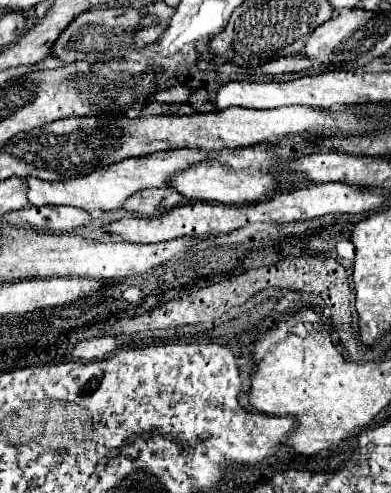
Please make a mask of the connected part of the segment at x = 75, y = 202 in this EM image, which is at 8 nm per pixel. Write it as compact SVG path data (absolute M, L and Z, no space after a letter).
M167 150L167 152L155 152L151 156L139 156L139 158L127 158L121 160L117 164L109 164L105 168L93 170L85 176L77 176L77 178L65 178L59 182L45 182L45 180L37 180L33 176L29 176L25 182L29 186L27 190L27 200L31 206L75 206L75 208L83 208L87 212L93 210L113 210L113 208L121 208L121 204L125 202L127 196L145 190L145 188L169 188L167 180L169 176L189 168L191 164L197 164L201 160L205 160L207 154L203 150Z

